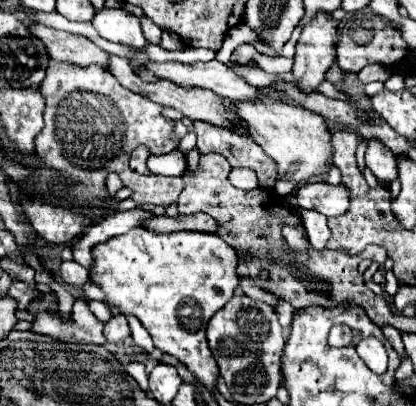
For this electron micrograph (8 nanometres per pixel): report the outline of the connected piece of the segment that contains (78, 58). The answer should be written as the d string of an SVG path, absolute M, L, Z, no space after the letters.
M30 24L30 32L46 46L46 52L52 60L70 62L70 64L98 64L106 68L108 54L100 50L94 42L84 36L74 36L70 32L60 32L42 24Z

